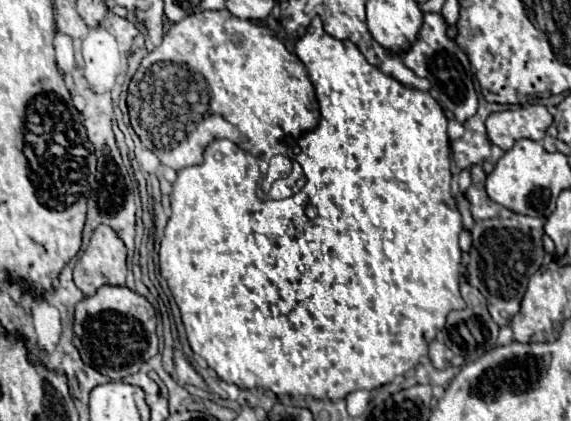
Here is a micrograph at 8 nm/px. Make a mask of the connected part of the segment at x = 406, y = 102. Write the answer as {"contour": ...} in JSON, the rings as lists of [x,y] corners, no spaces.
{"contour":[[[319,16],[311,20],[307,34],[301,40],[297,40],[295,54],[305,64],[309,80],[315,86],[321,120],[315,130],[305,132],[295,140],[287,154],[291,160],[297,160],[293,162],[291,174],[287,178],[275,180],[267,194],[267,198],[271,200],[286,199],[281,202],[260,200],[257,186],[261,174],[267,174],[267,166],[263,164],[259,172],[257,160],[251,152],[245,152],[231,140],[213,140],[205,148],[201,164],[175,170],[177,179],[172,187],[173,192],[170,193],[173,214],[165,226],[165,234],[159,248],[159,272],[163,278],[167,278],[169,290],[181,310],[193,352],[201,356],[207,362],[207,366],[217,372],[221,380],[225,380],[227,384],[235,384],[239,388],[271,390],[277,396],[287,394],[313,396],[317,400],[341,400],[355,390],[373,390],[383,384],[389,384],[397,376],[403,376],[407,370],[415,368],[419,364],[419,358],[427,354],[429,343],[436,338],[438,331],[443,330],[443,318],[451,310],[465,308],[465,302],[459,294],[459,232],[463,230],[463,222],[449,186],[451,148],[447,138],[447,118],[443,114],[443,108],[433,100],[433,96],[429,92],[407,88],[395,78],[383,74],[377,66],[371,66],[355,44],[351,44],[349,40],[337,40],[329,36],[323,30],[323,22]]]}

